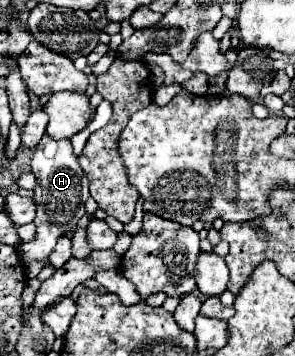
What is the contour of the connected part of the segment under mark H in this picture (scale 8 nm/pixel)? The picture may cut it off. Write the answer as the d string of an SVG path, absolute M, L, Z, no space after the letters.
M43 136L37 150L33 152L31 158L31 168L33 174L37 176L37 186L35 186L35 206L37 206L37 216L35 216L35 238L31 242L23 242L19 246L19 258L21 260L39 260L49 266L49 254L57 242L59 236L69 232L69 228L75 228L79 218L85 214L85 202L89 198L89 182L73 156L73 148L69 140L53 140L49 136Z

